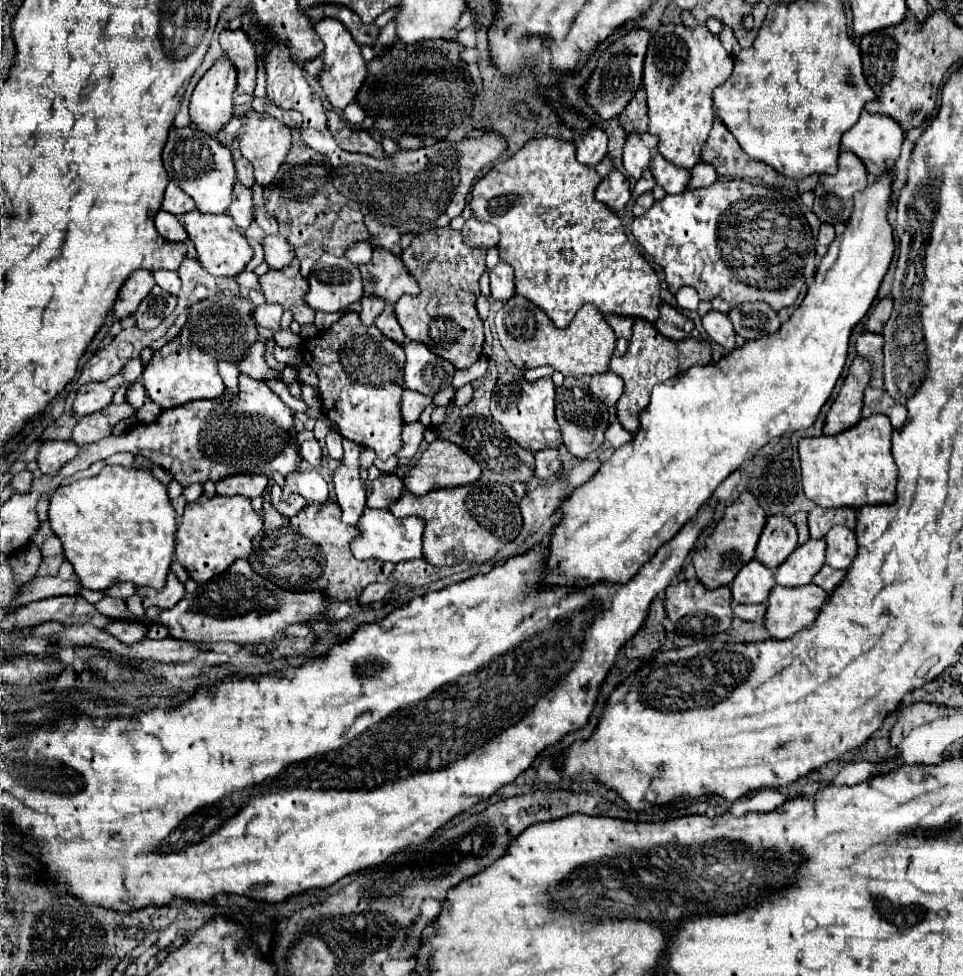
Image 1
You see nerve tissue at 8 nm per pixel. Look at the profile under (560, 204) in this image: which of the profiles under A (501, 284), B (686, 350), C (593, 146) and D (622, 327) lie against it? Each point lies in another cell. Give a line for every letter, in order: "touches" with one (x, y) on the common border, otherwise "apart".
A: touches (514, 273)
B: touches (644, 318)
C: touches (577, 159)
D: touches (619, 314)

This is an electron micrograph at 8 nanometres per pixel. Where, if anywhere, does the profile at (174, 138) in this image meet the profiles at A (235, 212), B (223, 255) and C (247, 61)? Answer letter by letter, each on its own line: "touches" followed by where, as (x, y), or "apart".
A: touches (231, 197)
B: touches (210, 212)
C: apart

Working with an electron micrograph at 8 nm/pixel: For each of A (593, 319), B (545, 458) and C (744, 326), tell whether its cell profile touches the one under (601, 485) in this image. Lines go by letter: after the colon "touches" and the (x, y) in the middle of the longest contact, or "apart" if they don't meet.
A: apart
B: apart
C: touches (765, 333)

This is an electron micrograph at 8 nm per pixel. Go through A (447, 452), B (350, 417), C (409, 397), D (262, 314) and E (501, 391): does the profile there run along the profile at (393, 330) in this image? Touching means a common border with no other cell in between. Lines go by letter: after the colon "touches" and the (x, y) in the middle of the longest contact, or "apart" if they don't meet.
A: apart
B: touches (385, 335)
C: apart
D: apart
E: apart

